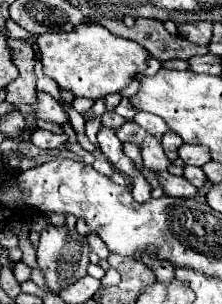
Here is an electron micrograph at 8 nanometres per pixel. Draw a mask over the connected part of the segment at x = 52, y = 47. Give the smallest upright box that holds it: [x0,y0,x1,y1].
[38,24,150,100]

